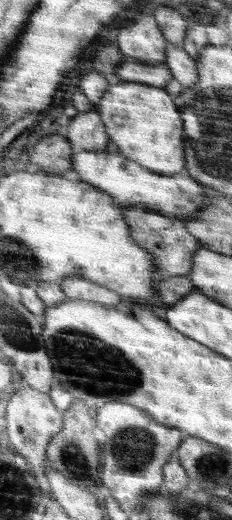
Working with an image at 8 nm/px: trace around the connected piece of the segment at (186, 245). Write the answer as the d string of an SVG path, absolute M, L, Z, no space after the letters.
M142 205L129 206L123 212L123 217L129 225L129 233L131 233L133 241L153 255L153 261L157 265L155 280L161 281L164 278L190 274L191 258L193 258L195 250L201 248L201 244L187 231L185 222L163 216L156 210Z

